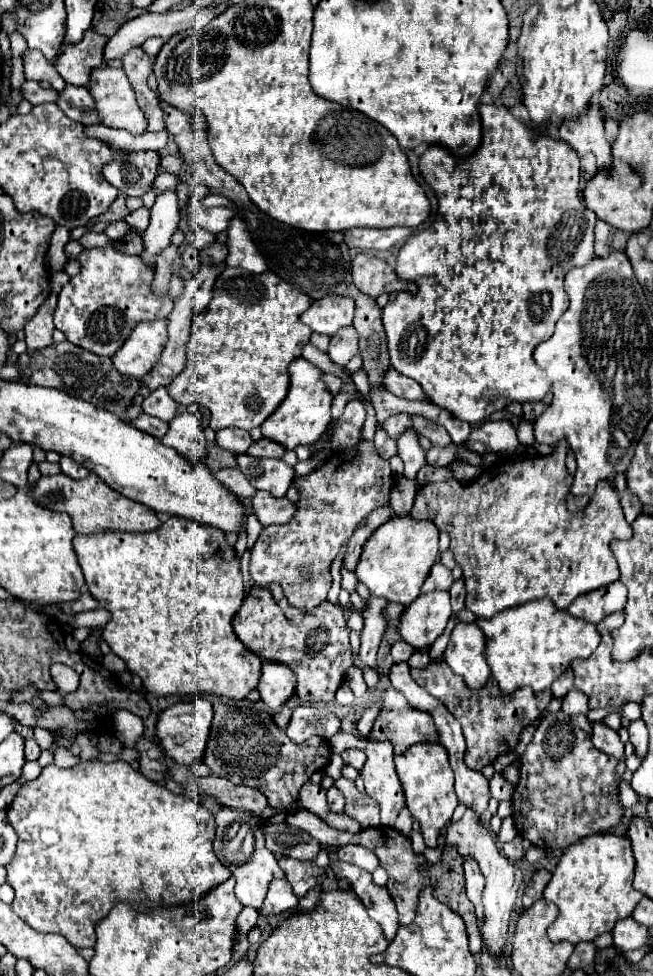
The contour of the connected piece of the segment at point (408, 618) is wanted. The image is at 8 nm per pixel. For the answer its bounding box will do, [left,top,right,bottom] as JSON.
[397,591,449,649]

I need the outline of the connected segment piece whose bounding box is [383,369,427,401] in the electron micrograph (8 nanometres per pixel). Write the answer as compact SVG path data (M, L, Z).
M393 369L387 371L387 375L383 375L383 385L387 387L387 391L391 391L397 397L405 397L405 399L427 399L425 393L421 391L421 385Z

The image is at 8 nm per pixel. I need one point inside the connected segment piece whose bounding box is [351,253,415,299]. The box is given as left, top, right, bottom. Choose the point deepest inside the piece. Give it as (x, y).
(372, 275)

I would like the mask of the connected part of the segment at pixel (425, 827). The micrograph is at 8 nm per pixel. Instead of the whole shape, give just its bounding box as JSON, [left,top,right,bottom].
[395,743,459,847]

